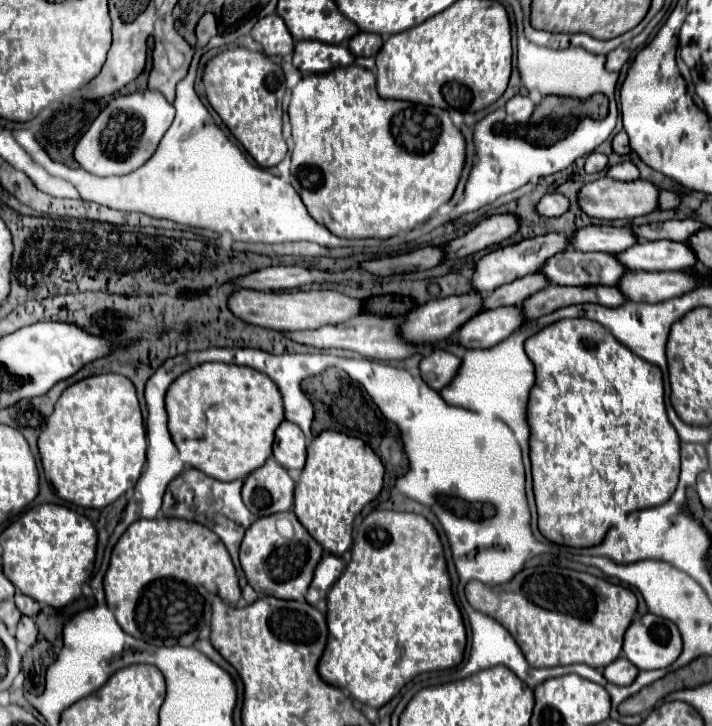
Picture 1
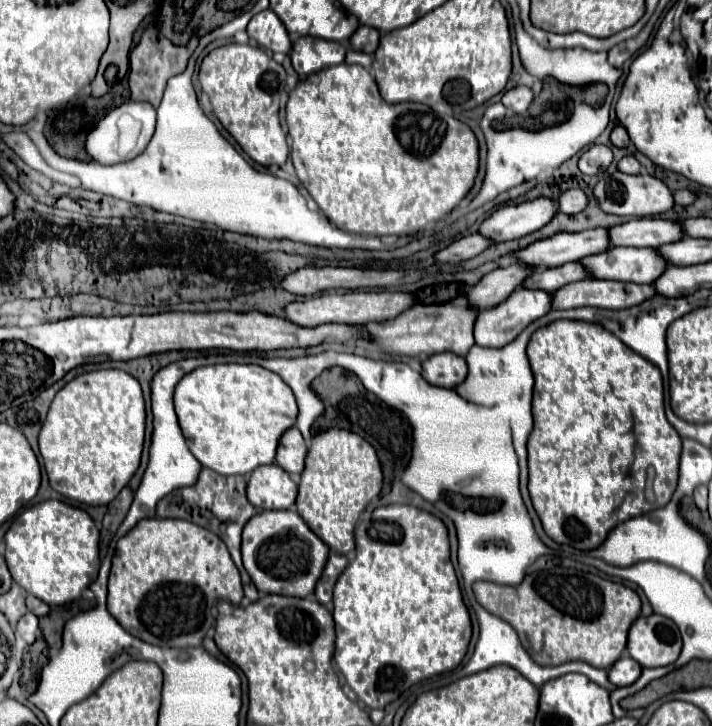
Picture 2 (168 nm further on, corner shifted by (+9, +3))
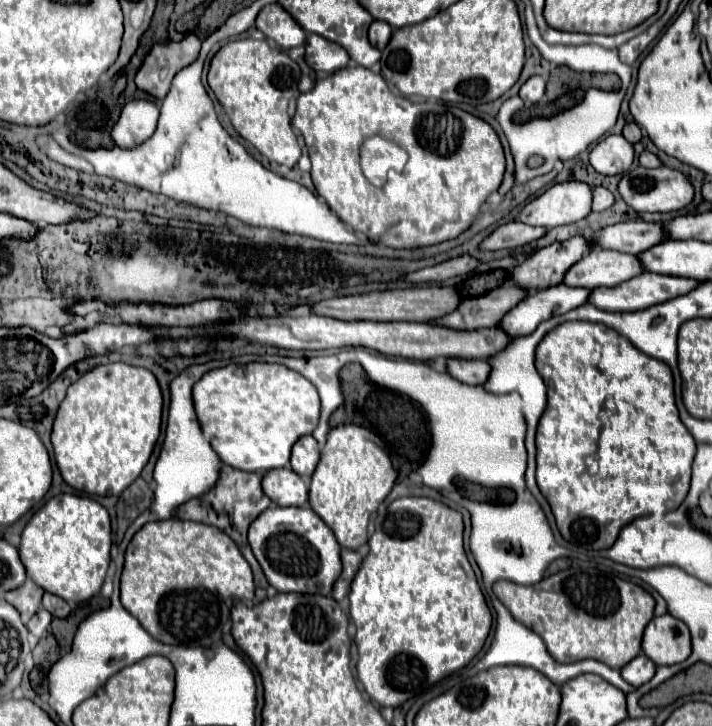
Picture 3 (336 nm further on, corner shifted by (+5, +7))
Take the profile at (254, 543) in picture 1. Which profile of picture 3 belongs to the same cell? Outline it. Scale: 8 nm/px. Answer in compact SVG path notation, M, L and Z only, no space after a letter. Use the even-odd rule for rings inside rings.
M277 505L269 507L251 523L249 545L269 581L269 585L275 587L277 591L329 595L331 583L335 583L335 579L339 577L339 571L341 571L341 559L339 559L341 547L339 547L333 531L309 507L277 507Z

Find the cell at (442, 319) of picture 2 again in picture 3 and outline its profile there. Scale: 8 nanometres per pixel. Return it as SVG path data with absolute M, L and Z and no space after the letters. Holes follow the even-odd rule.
M503 283L493 291L489 291L487 295L463 299L455 311L429 321L429 325L441 325L455 331L477 331L477 329L495 327L499 319L511 307L515 307L515 303L519 303L525 295L527 293L515 287L513 283Z

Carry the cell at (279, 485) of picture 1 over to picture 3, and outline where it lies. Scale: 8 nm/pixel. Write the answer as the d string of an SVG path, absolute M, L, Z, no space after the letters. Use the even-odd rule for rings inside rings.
M289 467L271 469L263 475L263 493L281 507L289 505L305 505L307 503L307 485L305 481L291 471Z

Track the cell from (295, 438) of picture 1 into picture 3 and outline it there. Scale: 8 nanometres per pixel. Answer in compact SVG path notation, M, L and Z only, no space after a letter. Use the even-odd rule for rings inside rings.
M303 435L291 451L291 467L301 477L311 477L319 461L319 445L311 435Z

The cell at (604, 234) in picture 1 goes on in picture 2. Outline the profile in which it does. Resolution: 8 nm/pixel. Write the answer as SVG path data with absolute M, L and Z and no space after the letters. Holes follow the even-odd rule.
M633 219L623 225L615 225L609 229L609 237L613 245L623 247L661 247L667 243L677 243L685 239L685 231L681 221L669 219Z

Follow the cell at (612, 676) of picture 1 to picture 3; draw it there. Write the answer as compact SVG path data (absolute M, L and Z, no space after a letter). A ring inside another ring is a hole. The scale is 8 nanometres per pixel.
M639 653L635 659L631 659L623 669L621 675L627 683L631 683L633 687L639 687L643 683L647 683L653 675L655 675L655 663L645 657L643 653Z

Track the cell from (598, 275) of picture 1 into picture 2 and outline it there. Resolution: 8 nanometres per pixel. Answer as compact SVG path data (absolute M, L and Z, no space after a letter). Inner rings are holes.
M611 247L611 251L581 259L581 263L597 279L633 281L633 283L655 283L663 269L669 267L657 249L633 249L633 247Z

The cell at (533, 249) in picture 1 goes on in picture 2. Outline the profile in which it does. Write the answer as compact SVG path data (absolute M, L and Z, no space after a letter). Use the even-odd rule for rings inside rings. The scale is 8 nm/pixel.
M589 229L581 233L557 233L517 251L519 261L529 267L557 267L567 261L581 261L587 255L603 253L611 247L609 229Z

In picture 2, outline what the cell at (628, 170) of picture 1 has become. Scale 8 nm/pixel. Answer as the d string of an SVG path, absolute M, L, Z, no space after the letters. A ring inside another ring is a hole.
M627 155L627 157L623 157L623 159L619 161L619 171L629 173L629 175L637 175L637 173L641 173L641 163L639 163L635 157Z

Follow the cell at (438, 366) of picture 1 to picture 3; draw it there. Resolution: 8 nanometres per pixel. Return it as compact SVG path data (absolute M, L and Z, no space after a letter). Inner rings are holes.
M447 359L447 373L467 385L483 385L489 377L489 363L483 359Z

